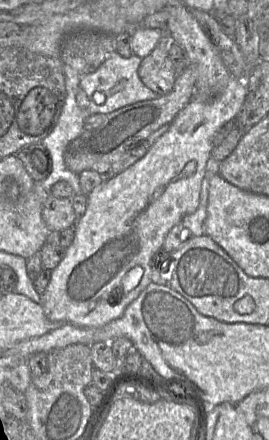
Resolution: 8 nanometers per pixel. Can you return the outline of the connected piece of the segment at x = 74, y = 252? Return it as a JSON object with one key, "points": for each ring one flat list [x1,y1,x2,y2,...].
{"points":[[231,77,226,87,217,94,209,102,198,102,191,100,168,125,166,132,164,132,149,148,148,152,124,171,110,177,104,178,103,182,95,187,87,195,87,208,82,217,75,223,74,240,65,250,65,255,59,265,51,270,51,279,44,292,41,294,41,304,44,309,46,317,54,322,66,322,80,327,97,328,104,326,114,319,119,318,124,313,126,307,135,300,139,294,152,282,151,273,153,270,153,259,156,254,162,250,164,239,168,232,176,224,181,222,181,219,193,213,200,202,200,193,202,187,202,180,206,174,206,164,211,156,212,141,214,135,227,122,234,120,239,114,247,95,247,88,245,87,246,77]]}

